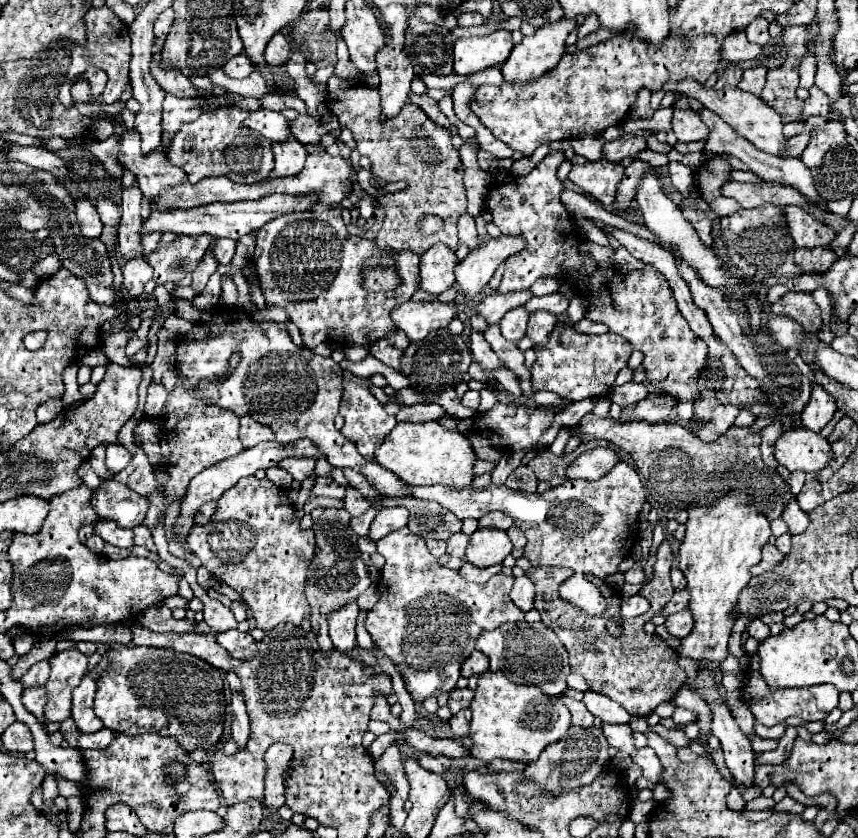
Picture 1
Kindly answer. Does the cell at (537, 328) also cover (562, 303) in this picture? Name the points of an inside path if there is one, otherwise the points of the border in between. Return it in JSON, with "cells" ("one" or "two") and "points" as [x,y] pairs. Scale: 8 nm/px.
{"cells":"two","points":[[529,315],[537,311],[544,311],[549,312],[551,315],[556,315],[559,319]]}

